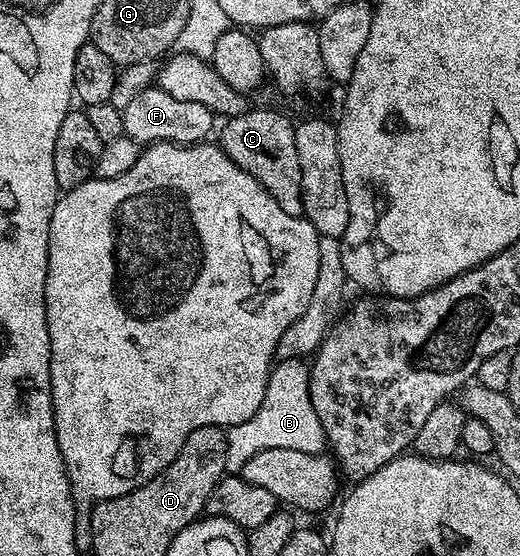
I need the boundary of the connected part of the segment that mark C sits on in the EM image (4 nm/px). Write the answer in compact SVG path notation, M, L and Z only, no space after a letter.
M255 109L226 118L218 130L218 144L225 155L241 171L245 171L266 189L275 204L281 206L287 216L303 217L303 192L301 191L301 163L297 160L295 125L283 113L275 109Z

